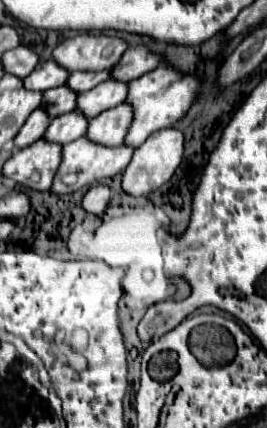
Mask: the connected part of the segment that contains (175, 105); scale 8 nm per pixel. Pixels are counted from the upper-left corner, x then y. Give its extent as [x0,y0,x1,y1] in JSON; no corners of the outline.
[126,64,202,148]

